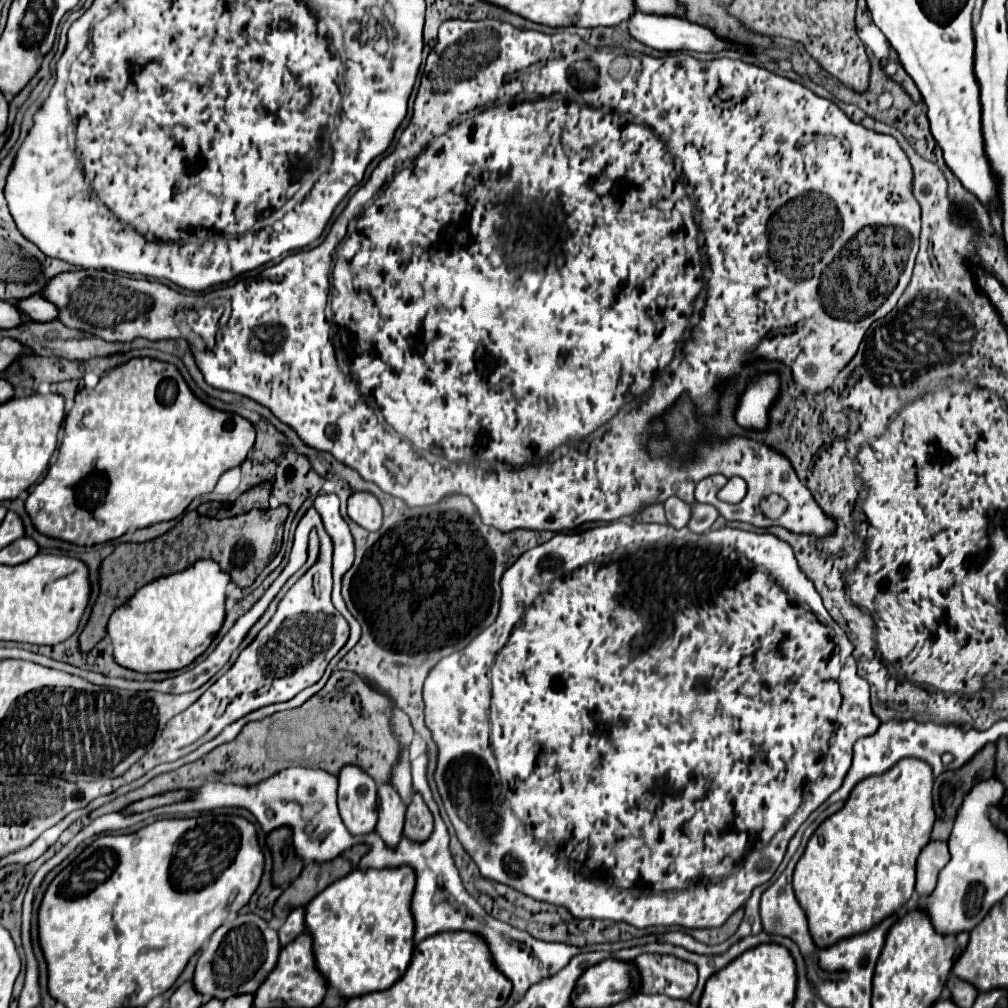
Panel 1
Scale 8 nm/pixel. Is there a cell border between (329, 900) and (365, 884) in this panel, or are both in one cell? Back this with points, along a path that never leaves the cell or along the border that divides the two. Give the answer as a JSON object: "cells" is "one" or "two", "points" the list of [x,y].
{"cells":"one","points":[[330,898]]}

